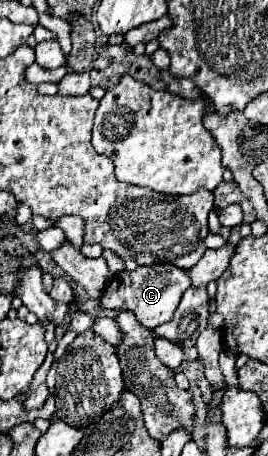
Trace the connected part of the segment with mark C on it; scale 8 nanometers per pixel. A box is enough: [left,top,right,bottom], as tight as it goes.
[100,263,192,329]

